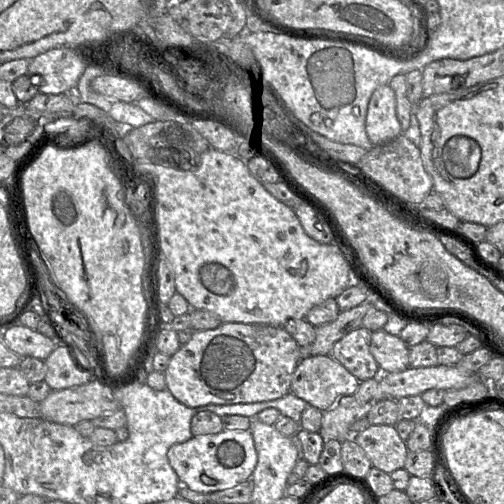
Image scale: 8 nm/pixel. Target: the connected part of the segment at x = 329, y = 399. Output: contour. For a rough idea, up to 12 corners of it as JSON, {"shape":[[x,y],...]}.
{"shape":[[330,354],[303,357],[291,393],[322,412],[360,381]]}

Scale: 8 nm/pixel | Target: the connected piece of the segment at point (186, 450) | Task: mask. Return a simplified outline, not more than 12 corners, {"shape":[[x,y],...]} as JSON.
{"shape":[[223,430],[172,445],[182,486],[202,494],[251,479],[250,430]]}

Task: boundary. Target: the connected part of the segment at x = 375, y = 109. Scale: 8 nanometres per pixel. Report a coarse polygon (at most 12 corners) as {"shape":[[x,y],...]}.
{"shape":[[389,84],[370,98],[366,132],[374,146],[402,134]]}

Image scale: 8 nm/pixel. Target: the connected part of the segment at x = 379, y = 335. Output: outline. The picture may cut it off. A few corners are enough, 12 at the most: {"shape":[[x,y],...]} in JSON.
{"shape":[[385,330],[371,334],[381,373],[410,367],[409,346]]}

